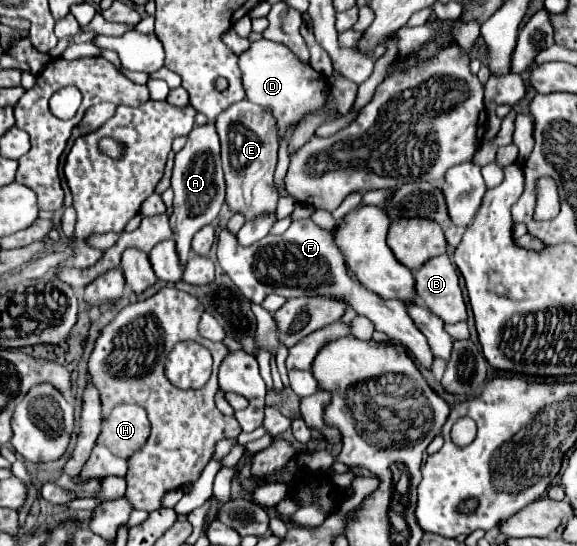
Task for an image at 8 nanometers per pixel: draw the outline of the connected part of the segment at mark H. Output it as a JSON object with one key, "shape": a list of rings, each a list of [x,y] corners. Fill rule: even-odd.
{"shape":[[[118,404],[102,422],[96,444],[106,446],[114,456],[128,460],[150,438],[150,422],[140,406]]]}

